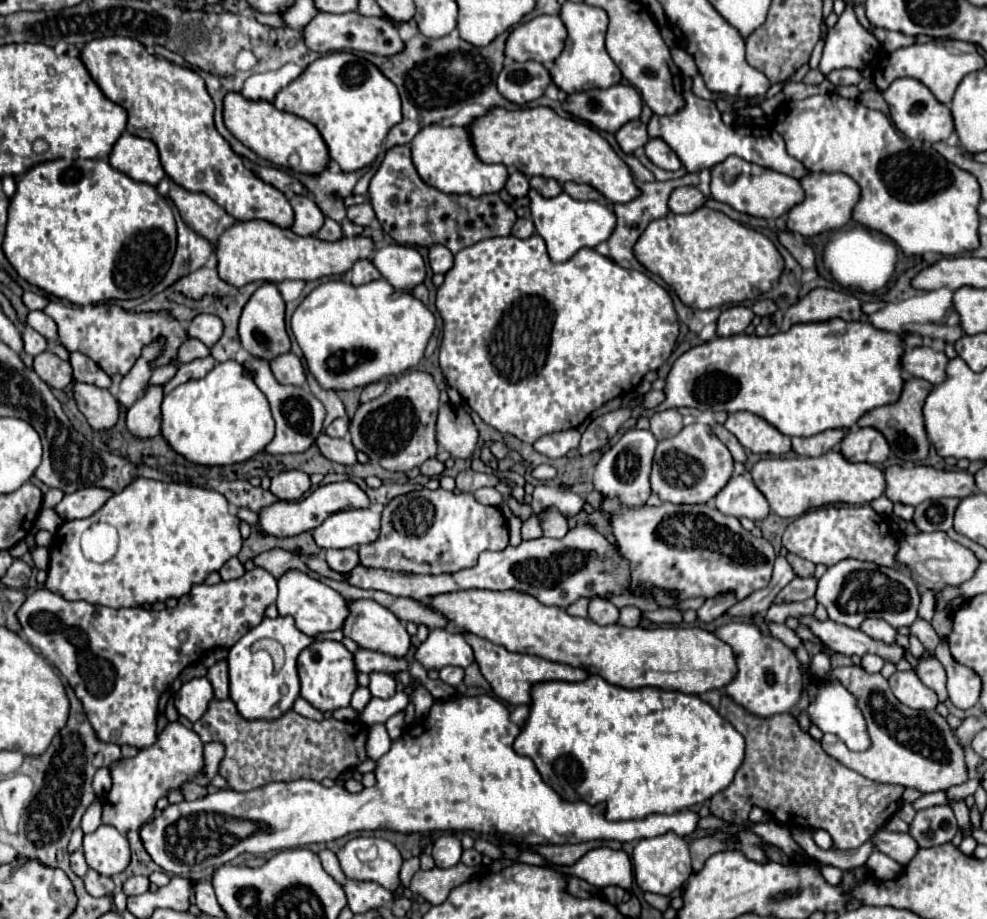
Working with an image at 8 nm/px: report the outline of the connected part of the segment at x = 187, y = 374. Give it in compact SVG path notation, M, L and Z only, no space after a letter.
M212 357L196 359L196 361L192 361L192 363L180 365L176 377L164 385L164 391L168 393L170 389L174 389L174 387L178 387L178 385L182 385L182 383L186 383L186 381L190 381L190 379L202 379L214 365L216 365L216 361L214 361Z

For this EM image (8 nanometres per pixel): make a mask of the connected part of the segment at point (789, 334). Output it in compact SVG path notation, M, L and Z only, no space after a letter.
M830 319L830 321L820 321L820 323L800 323L800 325L792 325L786 333L776 333L776 335L768 335L768 337L758 337L758 335L732 335L726 339L712 339L700 347L694 347L690 351L686 351L672 367L672 371L668 373L666 379L666 401L663 401L654 409L646 409L642 416L650 418L654 413L662 412L670 407L694 407L700 411L726 411L726 413L734 413L734 411L750 411L754 415L764 417L770 425L774 425L776 429L780 429L784 435L788 437L810 437L814 433L826 431L826 429L850 429L864 413L882 407L882 405L892 405L894 401L898 401L900 393L902 393L902 385L904 385L904 377L902 377L902 365L900 359L904 355L904 343L902 343L902 335L898 333L886 333L880 329L874 329L874 325L870 325L868 321L842 321L842 319Z

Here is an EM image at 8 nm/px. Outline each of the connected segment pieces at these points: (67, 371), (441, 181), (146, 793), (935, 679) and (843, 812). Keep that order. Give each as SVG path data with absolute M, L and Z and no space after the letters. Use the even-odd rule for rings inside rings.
M40 353L34 357L34 371L42 381L46 381L52 389L64 389L72 383L72 367L68 361L60 359L54 353Z
M438 123L422 127L410 141L412 161L426 185L444 193L480 197L486 193L498 193L506 185L508 169L504 165L482 163L474 151L468 127L442 127Z
M172 721L164 727L162 733L158 733L154 745L138 749L134 757L122 757L110 763L108 769L112 787L110 793L102 799L102 823L116 827L120 833L136 831L154 817L154 809L160 797L166 797L174 789L182 789L184 783L194 781L194 777L204 771L204 743L192 729ZM152 779L158 783L158 787L152 787Z
M926 657L926 659L918 659L916 665L912 665L912 671L920 677L920 681L934 689L940 703L944 703L948 699L946 695L946 671L942 667L942 663L936 657Z
M722 695L718 711L744 737L746 759L734 781L710 799L712 815L728 823L742 823L748 819L752 805L758 805L788 827L826 829L832 835L834 849L848 851L858 849L898 811L904 787L874 783L844 767L804 733L792 715L760 719L726 695Z

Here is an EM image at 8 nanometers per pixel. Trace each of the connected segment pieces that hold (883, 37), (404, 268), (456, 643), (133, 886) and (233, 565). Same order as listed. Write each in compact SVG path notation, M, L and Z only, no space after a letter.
M868 29L874 37L878 37L878 41L882 43L882 47L892 53L894 49L906 47L910 43L914 43L914 37L908 37L904 33L896 33L896 31L888 31L888 29Z
M388 245L374 253L374 267L382 277L398 289L398 293L410 293L426 279L426 263L414 247Z
M434 629L416 649L416 659L426 669L442 669L444 665L468 667L474 663L474 653L464 635L450 633L448 629Z
M134 875L134 877L130 877L130 879L124 883L122 889L124 889L126 895L142 895L142 893L146 893L146 891L150 889L150 881L148 881L148 877Z
M232 557L232 559L228 559L228 561L224 563L224 567L222 567L218 573L220 573L222 581L230 581L230 579L242 577L242 575L244 575L244 567L242 567L242 563L238 561L238 557Z

